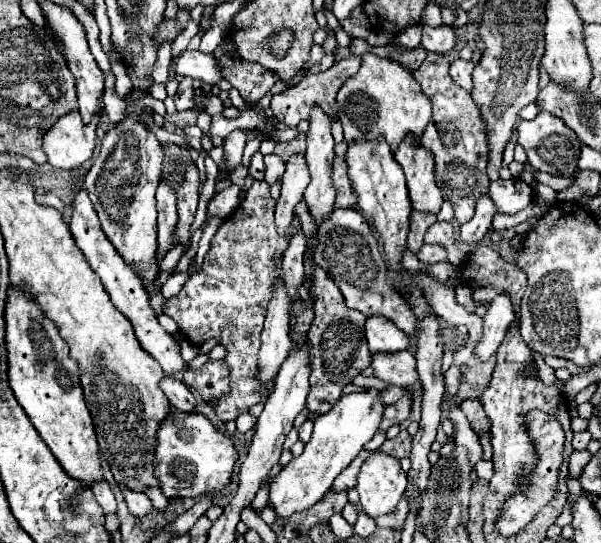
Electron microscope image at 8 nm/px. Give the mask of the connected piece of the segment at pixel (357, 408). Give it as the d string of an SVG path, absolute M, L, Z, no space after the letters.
M377 390L345 394L331 412L319 416L313 422L313 434L311 440L305 444L303 454L283 466L283 470L269 482L269 506L279 518L289 518L295 512L307 510L323 498L339 472L347 468L357 452L361 452L363 444L373 438L383 418L383 408L385 406L379 402Z

